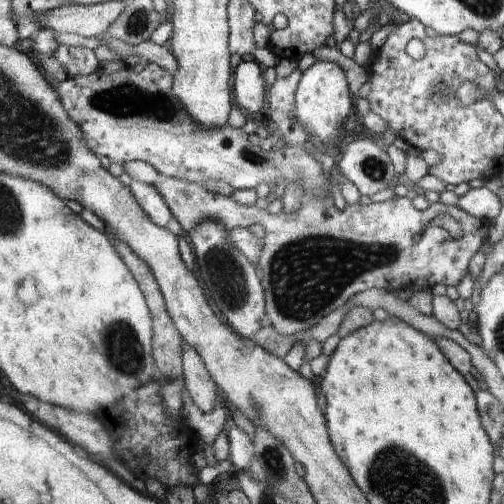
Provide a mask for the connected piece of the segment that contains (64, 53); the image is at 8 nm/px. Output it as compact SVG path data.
M59 45L52 54L68 74L68 77L92 74L99 69L94 50L80 46Z

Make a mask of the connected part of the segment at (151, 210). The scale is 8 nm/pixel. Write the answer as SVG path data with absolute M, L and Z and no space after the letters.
M133 180L126 188L130 189L130 192L136 198L138 206L142 207L144 214L148 218L152 219L160 228L168 228L170 220L172 220L172 212L168 210L168 206L164 204L164 200L160 198L158 190L154 190L152 185L142 184L142 182L136 182Z

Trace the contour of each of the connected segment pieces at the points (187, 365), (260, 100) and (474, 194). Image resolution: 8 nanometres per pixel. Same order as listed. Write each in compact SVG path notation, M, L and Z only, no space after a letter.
M184 342L182 352L182 370L184 386L192 398L192 402L204 413L210 413L223 399L217 392L217 384L212 380L206 365L198 352Z
M252 57L244 59L234 70L234 96L238 106L248 112L258 112L267 98L264 67Z
M485 185L470 189L464 196L458 198L458 208L482 220L494 220L500 214L502 202L495 192Z

